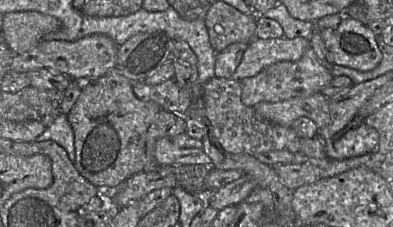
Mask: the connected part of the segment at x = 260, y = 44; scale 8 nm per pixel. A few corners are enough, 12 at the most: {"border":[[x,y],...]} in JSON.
{"border":[[302,37],[249,43],[232,78],[241,82],[310,48]]}

